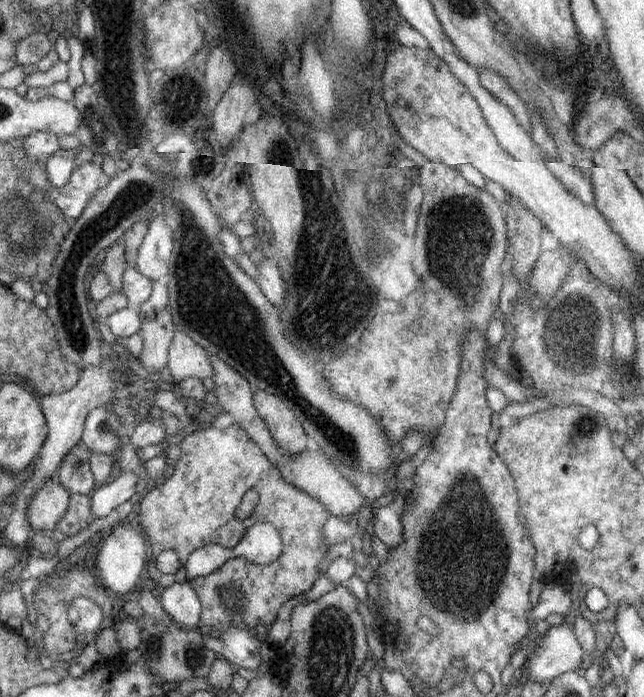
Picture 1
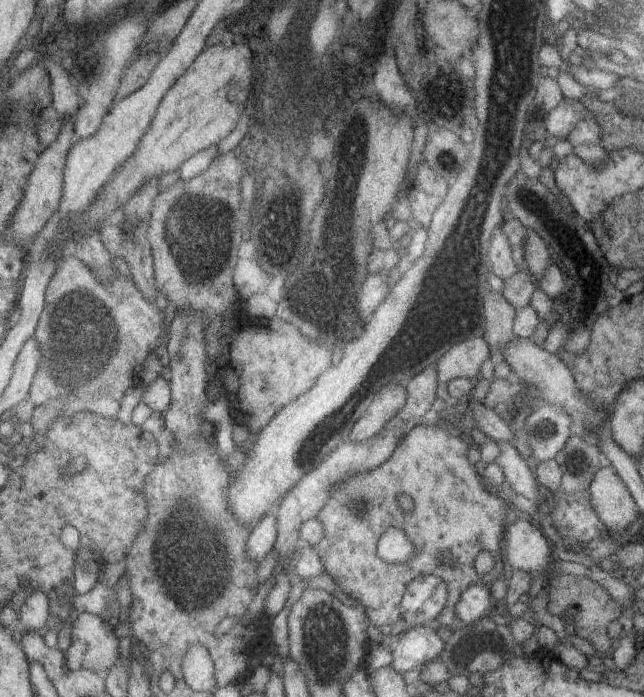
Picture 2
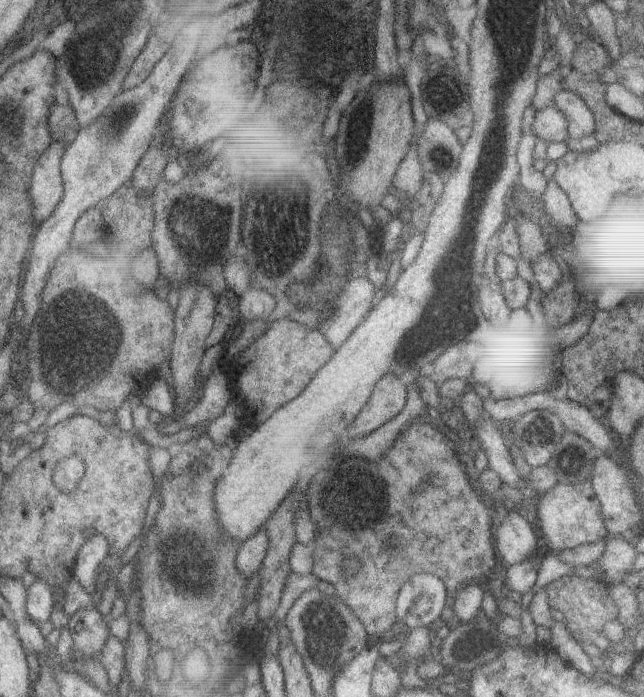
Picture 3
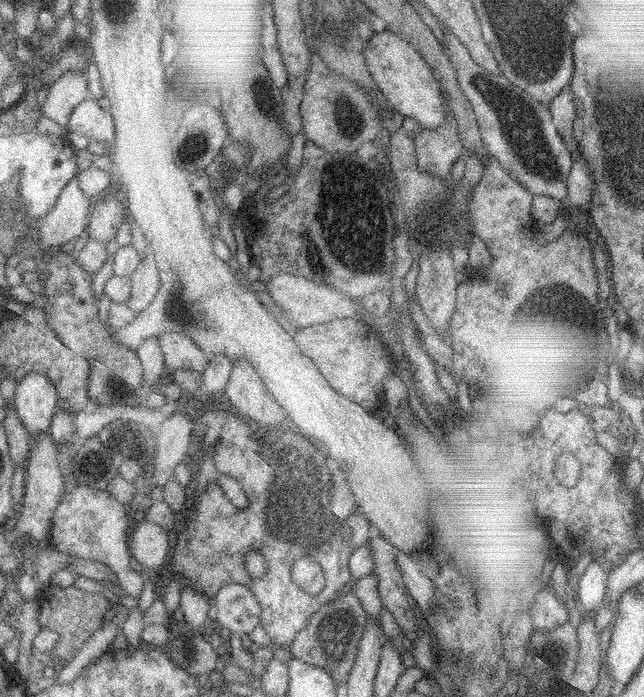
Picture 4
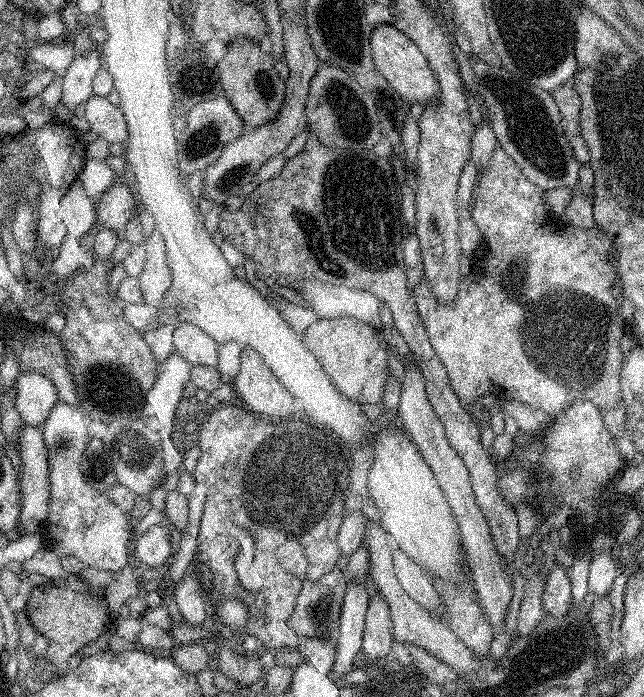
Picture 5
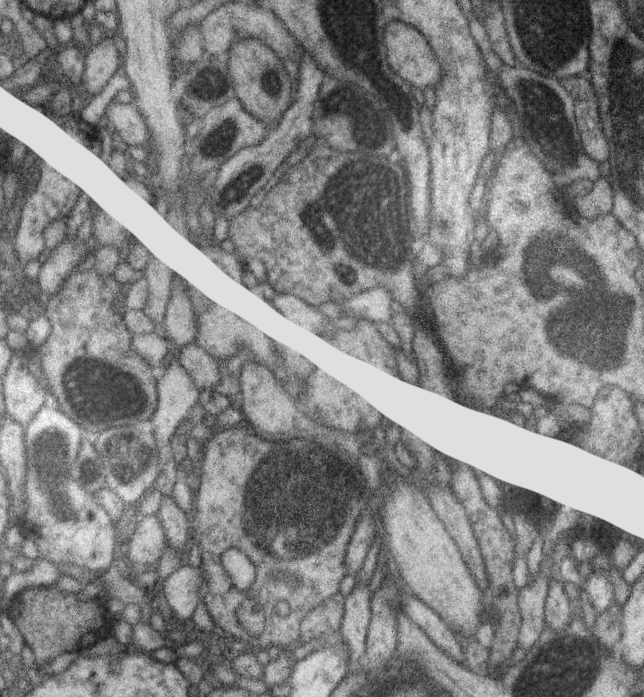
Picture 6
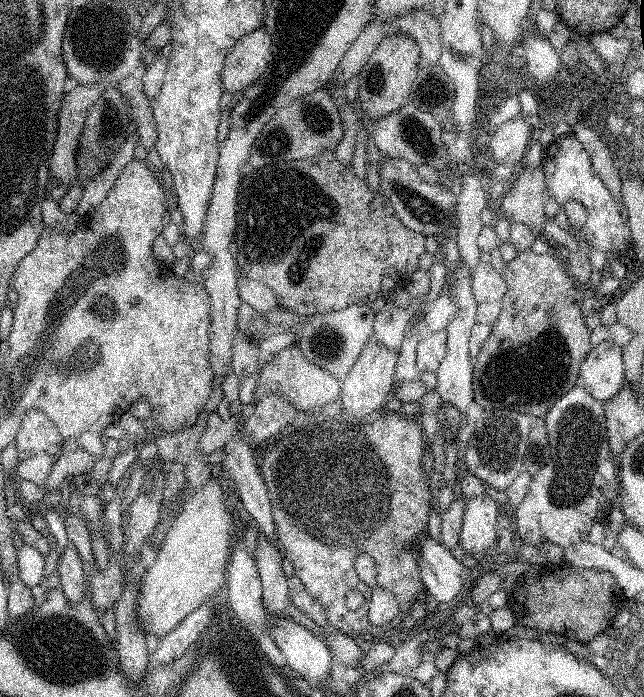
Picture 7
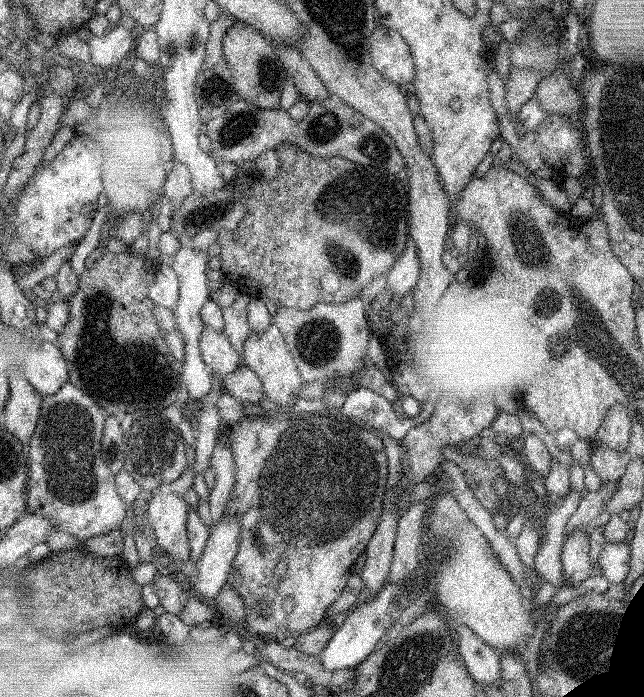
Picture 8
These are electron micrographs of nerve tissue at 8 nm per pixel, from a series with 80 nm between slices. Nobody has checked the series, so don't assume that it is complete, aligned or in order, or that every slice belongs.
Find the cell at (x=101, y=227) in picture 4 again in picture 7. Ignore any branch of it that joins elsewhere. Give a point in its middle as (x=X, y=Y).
(x=522, y=206)

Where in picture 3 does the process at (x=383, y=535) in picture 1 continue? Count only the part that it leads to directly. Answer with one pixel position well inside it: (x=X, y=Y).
(x=249, y=559)

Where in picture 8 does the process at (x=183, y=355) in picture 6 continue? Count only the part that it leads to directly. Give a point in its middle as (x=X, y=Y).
(x=218, y=355)

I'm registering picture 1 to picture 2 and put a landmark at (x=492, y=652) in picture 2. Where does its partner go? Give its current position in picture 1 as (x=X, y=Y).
(x=164, y=652)

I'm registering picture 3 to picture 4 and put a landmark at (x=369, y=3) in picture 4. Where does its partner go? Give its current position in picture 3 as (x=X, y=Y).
(x=262, y=11)

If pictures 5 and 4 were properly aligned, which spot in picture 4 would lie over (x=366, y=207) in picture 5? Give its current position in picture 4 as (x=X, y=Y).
(x=360, y=211)

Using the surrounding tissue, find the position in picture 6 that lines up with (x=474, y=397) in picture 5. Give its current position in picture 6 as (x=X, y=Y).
(x=493, y=388)

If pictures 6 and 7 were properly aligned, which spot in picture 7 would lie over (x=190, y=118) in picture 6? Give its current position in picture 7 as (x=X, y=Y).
(x=458, y=125)

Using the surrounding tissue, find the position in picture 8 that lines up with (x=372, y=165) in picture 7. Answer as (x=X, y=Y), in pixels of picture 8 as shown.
(x=271, y=165)

